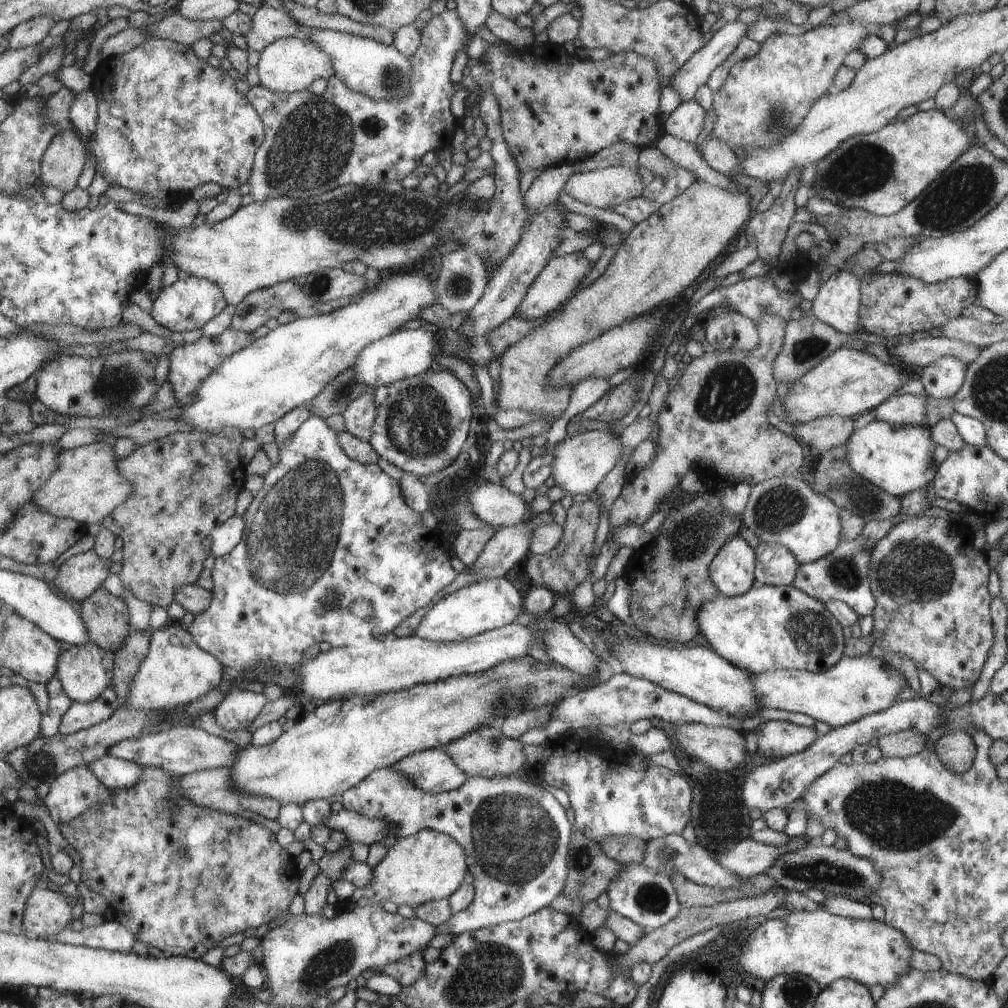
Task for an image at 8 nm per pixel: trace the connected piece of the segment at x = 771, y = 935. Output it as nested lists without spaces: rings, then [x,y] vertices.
[[[811,910],[790,912],[781,918],[763,921],[762,924],[754,927],[749,938],[745,939],[745,944],[735,952],[745,974],[750,974],[757,980],[767,981],[778,975],[802,974],[815,980],[820,987],[830,985],[834,980],[846,978],[859,982],[863,986],[879,984],[889,988],[895,986],[895,982],[899,982],[901,974],[907,974],[909,956],[913,948],[907,942],[905,934],[887,926],[886,923],[874,919],[855,920],[832,915],[824,910]]]

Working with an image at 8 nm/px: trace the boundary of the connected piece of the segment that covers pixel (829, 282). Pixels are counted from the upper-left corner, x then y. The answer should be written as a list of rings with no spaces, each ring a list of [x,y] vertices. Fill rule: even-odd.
[[[846,268],[839,269],[820,285],[816,297],[811,300],[810,313],[837,332],[856,335],[857,298],[857,276]]]

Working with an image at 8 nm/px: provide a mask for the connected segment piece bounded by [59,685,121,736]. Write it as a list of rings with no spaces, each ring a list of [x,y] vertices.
[[[111,685],[93,702],[75,701],[75,704],[69,708],[69,712],[63,717],[59,733],[63,736],[69,736],[80,730],[91,728],[111,718],[120,706],[119,695]]]

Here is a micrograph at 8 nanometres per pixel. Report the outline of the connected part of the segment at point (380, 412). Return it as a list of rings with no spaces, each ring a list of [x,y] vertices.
[[[433,367],[417,374],[402,378],[401,380],[379,385],[373,392],[374,406],[377,408],[377,416],[373,424],[373,432],[369,437],[369,444],[389,464],[393,464],[403,472],[410,473],[415,477],[428,476],[443,470],[455,460],[455,456],[461,450],[463,440],[467,438],[469,430],[469,414],[471,408],[471,392],[469,388],[453,376],[453,372],[439,367],[439,372],[433,372]]]

